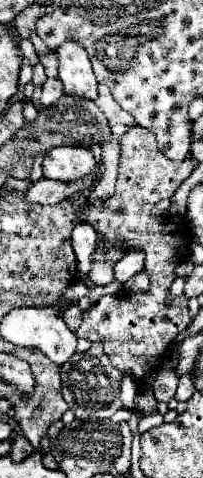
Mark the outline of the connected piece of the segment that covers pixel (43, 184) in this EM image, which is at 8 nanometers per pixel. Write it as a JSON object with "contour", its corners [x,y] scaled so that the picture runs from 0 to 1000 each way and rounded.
{"contour":[[[463,356],[463,364],[433,364],[424,372],[394,372],[394,381],[335,381],[335,385],[207,372],[197,381],[167,381],[148,389],[148,397],[128,402],[128,418],[158,427],[286,427],[394,397],[453,393],[473,377],[483,377],[483,356]]]}

